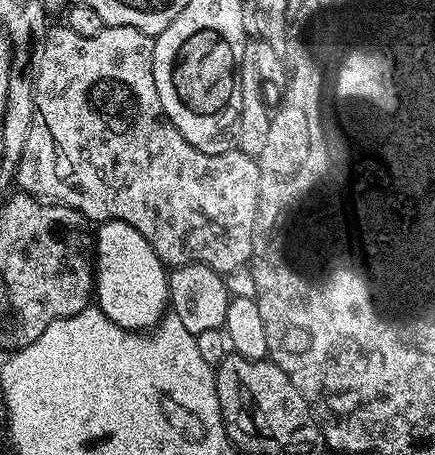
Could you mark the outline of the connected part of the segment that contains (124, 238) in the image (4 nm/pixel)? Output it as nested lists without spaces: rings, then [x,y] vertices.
[[[105,221],[94,233],[94,301],[120,329],[151,331],[169,308],[169,270],[134,227]]]

